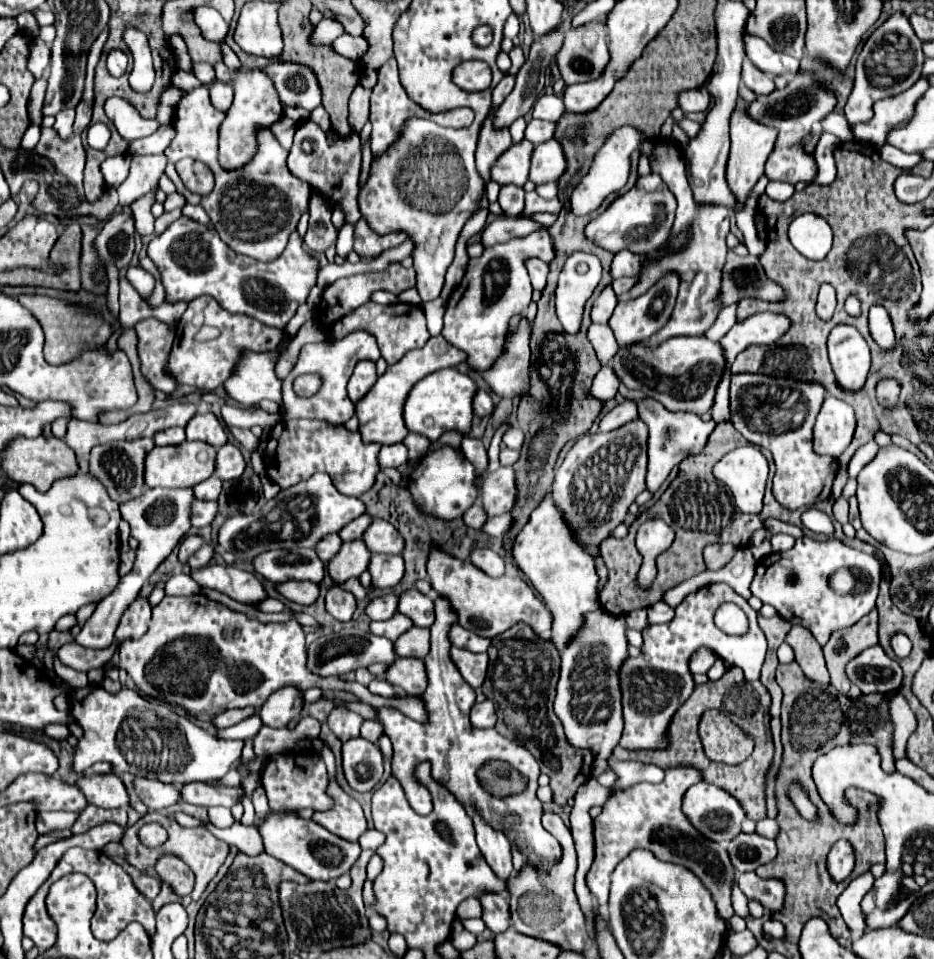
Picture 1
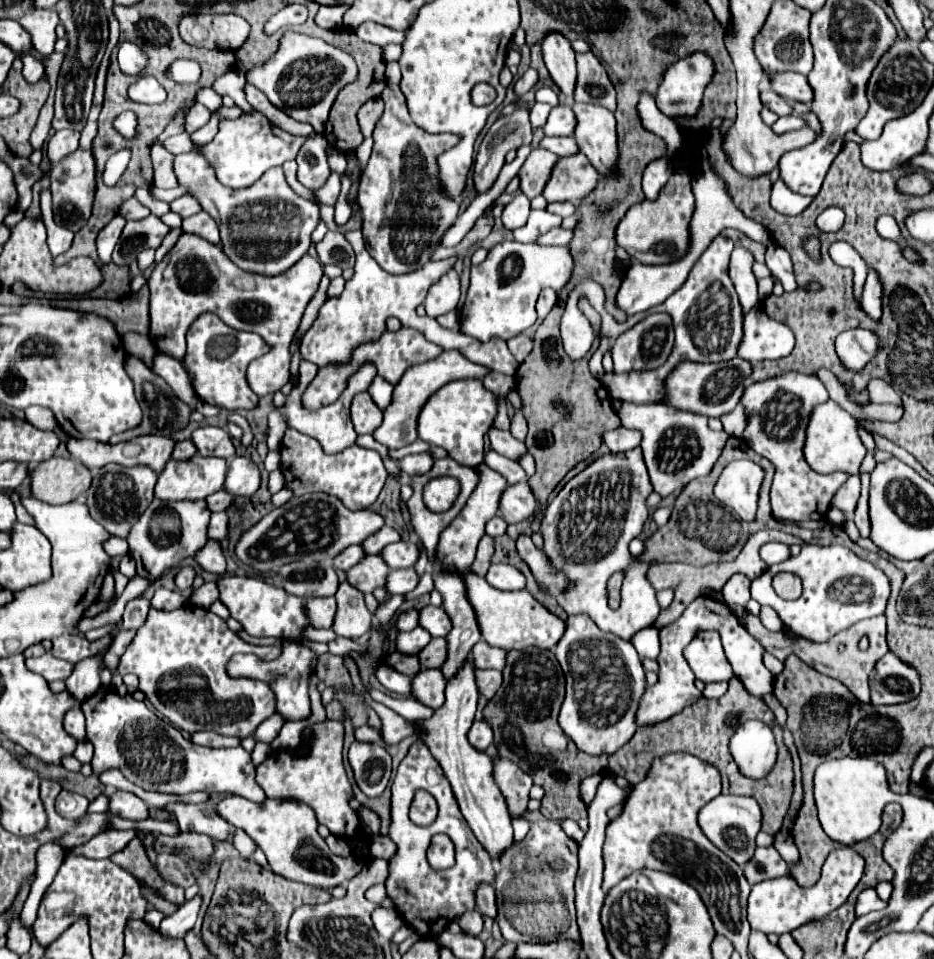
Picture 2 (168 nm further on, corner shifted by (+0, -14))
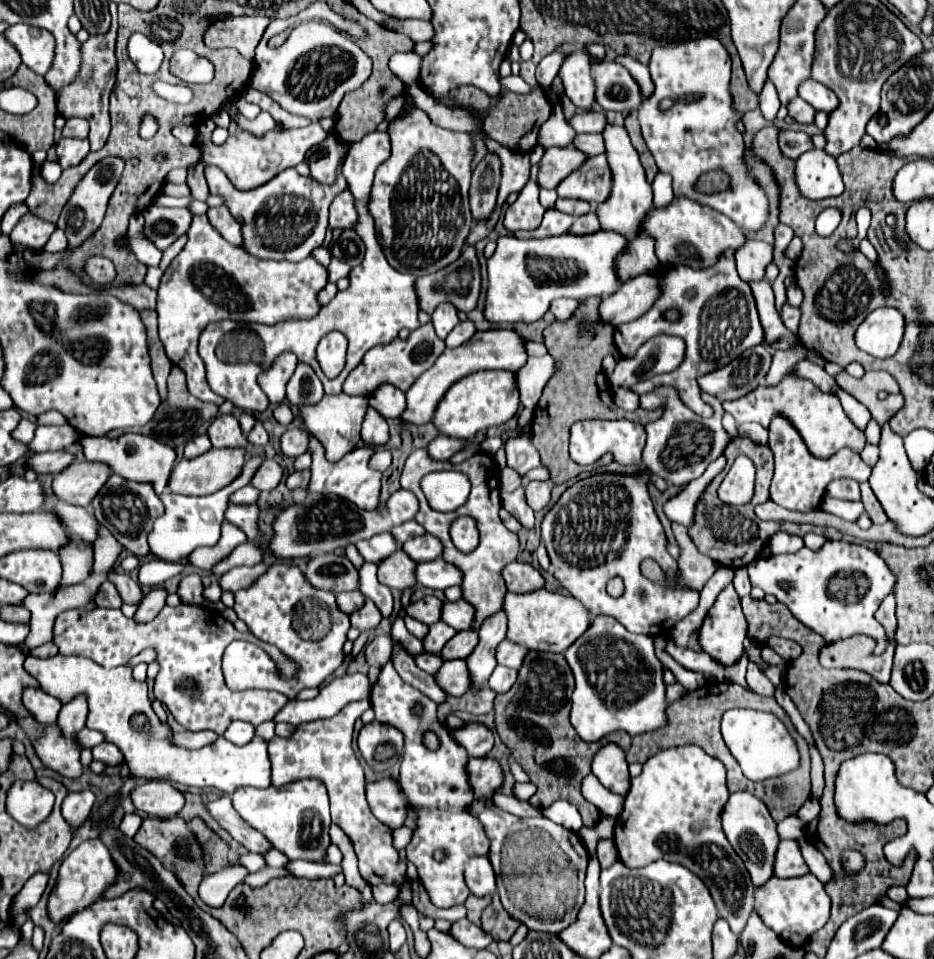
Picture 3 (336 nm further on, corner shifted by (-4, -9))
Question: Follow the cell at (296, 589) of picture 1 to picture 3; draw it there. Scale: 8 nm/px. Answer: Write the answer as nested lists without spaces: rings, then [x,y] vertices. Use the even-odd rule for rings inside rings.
[[[356,590],[356,592],[342,592],[336,598],[338,598],[338,606],[342,608],[342,612],[348,612],[348,614],[358,610],[358,608],[362,608],[364,602],[366,602],[366,596],[360,590]]]

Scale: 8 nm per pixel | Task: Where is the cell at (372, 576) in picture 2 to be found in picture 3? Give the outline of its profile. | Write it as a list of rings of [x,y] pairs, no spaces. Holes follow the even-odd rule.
[[[400,550],[382,560],[382,564],[378,564],[378,580],[398,590],[414,588],[418,584],[414,578],[414,566],[418,566],[418,562],[410,560],[408,554]]]

